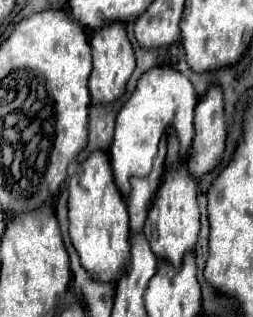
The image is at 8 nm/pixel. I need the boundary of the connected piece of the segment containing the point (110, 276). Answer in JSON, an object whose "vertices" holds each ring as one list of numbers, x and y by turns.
{"vertices":[[95,150,81,164,81,178,77,184,67,184,69,190,69,234,83,266,99,280,113,282,129,260,129,216,127,204,117,190,109,166,109,156]]}

